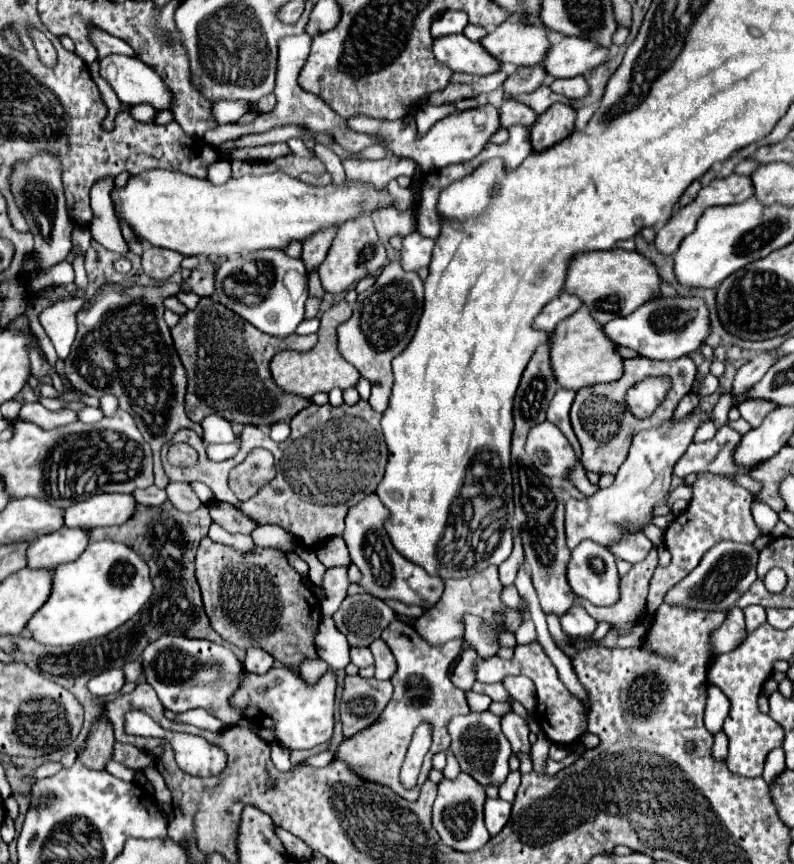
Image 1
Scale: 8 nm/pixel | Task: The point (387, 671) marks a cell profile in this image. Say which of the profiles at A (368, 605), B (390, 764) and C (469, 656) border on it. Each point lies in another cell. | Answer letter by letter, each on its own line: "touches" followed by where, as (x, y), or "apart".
A: touches (373, 641)
B: touches (392, 654)
C: apart

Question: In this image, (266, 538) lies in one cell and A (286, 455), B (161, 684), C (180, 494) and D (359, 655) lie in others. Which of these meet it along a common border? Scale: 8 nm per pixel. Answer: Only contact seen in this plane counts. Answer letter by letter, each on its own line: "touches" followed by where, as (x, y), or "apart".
A: touches (283, 529)
B: apart
C: apart
D: apart

